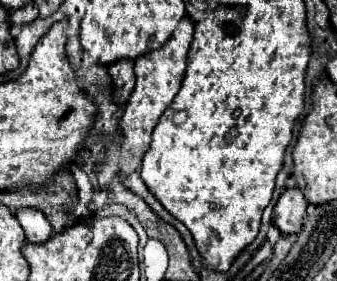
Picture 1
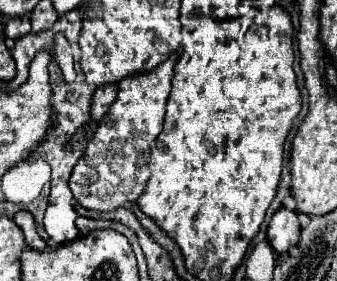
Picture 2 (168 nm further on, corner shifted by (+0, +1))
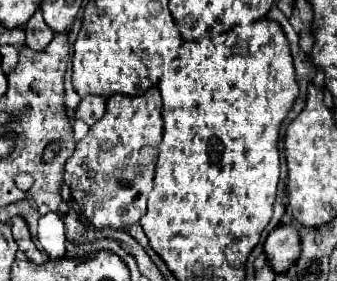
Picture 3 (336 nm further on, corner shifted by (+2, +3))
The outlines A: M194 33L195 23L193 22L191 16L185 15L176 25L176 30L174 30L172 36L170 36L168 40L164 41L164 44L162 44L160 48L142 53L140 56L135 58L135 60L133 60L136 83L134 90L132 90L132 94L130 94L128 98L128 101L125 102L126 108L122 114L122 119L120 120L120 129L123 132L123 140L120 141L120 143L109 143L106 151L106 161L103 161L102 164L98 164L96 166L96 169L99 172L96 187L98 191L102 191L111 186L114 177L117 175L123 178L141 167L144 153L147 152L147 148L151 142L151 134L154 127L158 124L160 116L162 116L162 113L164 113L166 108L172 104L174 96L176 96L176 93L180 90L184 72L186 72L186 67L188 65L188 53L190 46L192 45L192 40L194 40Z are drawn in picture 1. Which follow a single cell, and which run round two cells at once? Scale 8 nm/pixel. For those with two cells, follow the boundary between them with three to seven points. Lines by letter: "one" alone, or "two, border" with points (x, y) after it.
A: one

